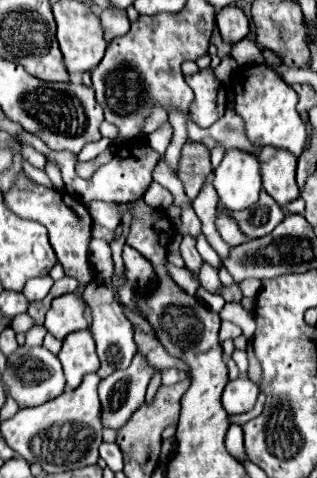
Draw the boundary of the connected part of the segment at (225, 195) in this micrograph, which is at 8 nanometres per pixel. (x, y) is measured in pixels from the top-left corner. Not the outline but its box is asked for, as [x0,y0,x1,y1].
[214,149,262,211]

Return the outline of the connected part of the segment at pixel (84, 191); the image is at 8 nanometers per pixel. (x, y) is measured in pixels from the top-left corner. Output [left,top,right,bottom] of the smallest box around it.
[16,131,160,204]

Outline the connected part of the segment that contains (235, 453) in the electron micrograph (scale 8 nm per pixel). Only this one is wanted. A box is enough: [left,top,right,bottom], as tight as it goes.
[226,425,244,461]

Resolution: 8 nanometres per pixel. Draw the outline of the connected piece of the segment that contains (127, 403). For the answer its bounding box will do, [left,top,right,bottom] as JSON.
[98,353,154,429]

